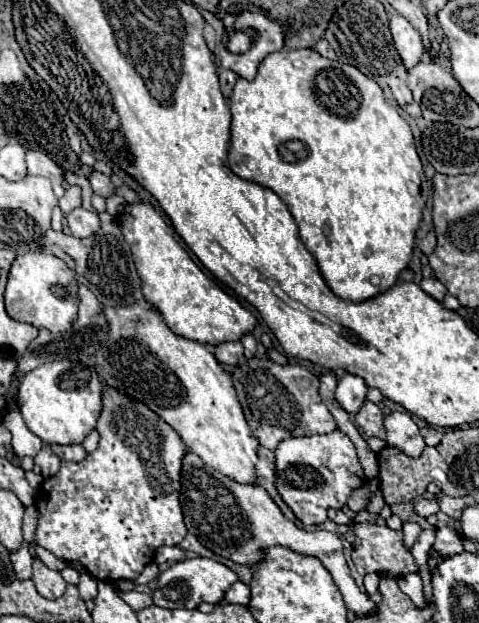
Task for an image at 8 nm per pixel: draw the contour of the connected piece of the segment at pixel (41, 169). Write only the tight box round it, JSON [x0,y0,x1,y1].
[26,151,65,199]

